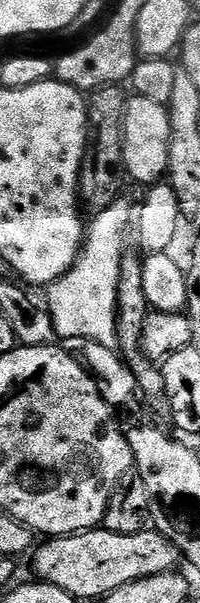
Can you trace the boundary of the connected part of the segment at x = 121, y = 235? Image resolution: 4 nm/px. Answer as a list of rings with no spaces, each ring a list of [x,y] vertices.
[[[119,198],[93,217],[84,232],[84,247],[78,261],[48,289],[46,308],[53,318],[55,335],[62,340],[84,337],[117,351],[121,340],[117,332],[117,304],[120,270],[126,239],[130,236],[130,208]]]

